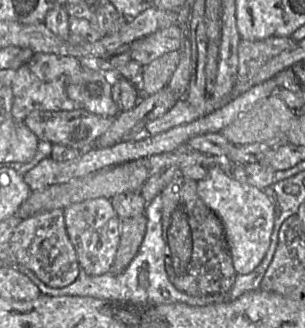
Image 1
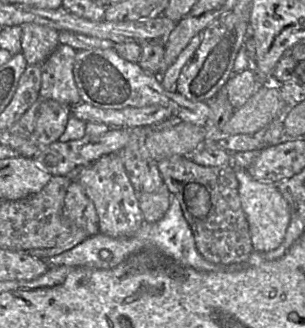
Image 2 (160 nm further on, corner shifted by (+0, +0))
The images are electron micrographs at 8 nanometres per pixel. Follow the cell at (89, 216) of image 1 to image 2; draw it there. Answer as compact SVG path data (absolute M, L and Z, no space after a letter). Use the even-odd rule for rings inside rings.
M122 150L101 156L79 174L74 182L79 183L93 202L98 215L98 233L113 238L133 235L144 221L139 194L133 187L122 159Z

